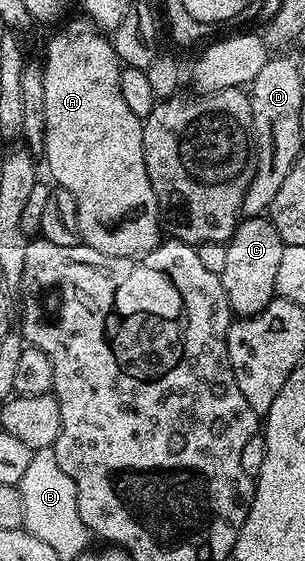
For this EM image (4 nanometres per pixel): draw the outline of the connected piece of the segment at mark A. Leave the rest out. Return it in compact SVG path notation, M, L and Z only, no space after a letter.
M86 17L78 18L68 18L59 27L64 26L48 41L47 60L41 63L43 80L45 81L45 133L43 134L43 154L41 159L42 162L47 162L47 171L55 178L54 182L60 187L69 189L69 193L73 193L73 201L77 201L79 238L86 246L97 249L106 255L115 255L117 257L146 255L148 251L159 246L161 242L161 236L159 236L159 227L161 231L161 212L157 197L153 193L153 185L149 181L149 173L145 169L145 157L143 156L143 120L137 118L130 111L129 105L125 105L125 97L121 97L121 77L119 76L121 64L119 58L115 56L114 42L104 32L100 31L90 19Z

